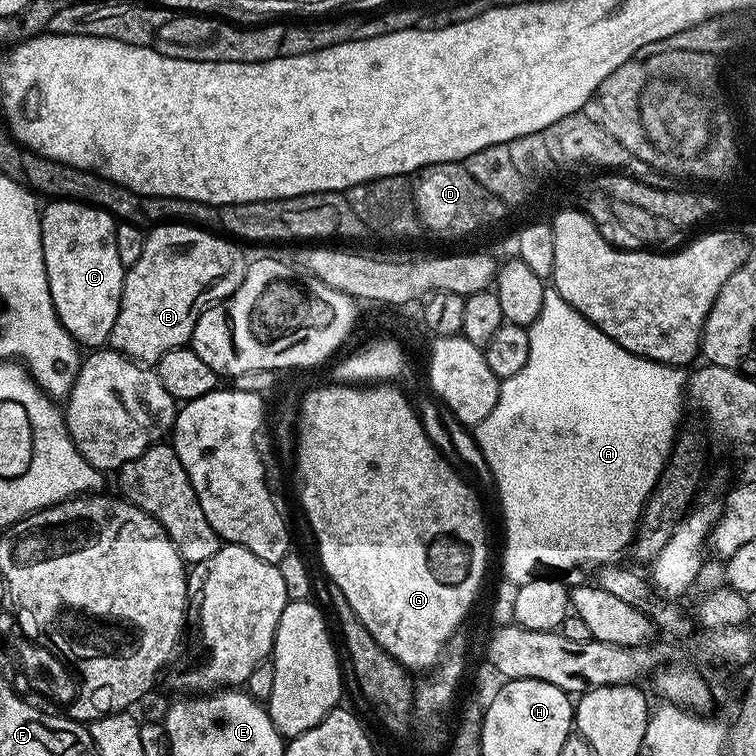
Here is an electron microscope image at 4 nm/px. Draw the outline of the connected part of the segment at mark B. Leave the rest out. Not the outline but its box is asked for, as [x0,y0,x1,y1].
[108,222,249,366]

